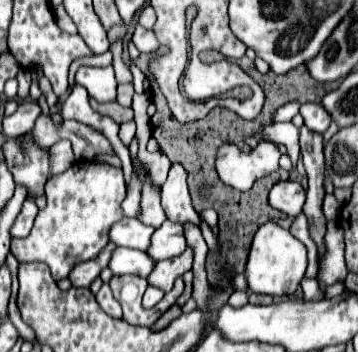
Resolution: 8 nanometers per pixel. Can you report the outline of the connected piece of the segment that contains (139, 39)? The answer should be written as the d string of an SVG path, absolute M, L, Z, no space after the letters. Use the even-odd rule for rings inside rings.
M141 24L135 26L135 32L133 32L133 42L137 46L139 52L147 52L147 54L153 54L157 48L159 48L159 42L155 40L155 34L147 28L143 28Z

